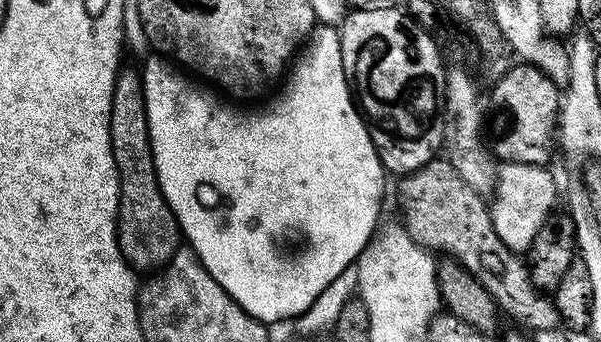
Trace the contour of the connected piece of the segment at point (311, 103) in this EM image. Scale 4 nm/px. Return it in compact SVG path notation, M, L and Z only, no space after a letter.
M330 24L315 25L285 79L286 87L284 82L277 91L278 99L267 110L237 110L236 107L221 102L216 95L201 90L196 83L189 82L185 73L174 74L175 67L169 61L158 56L153 57L147 57L146 67L141 67L140 70L151 152L154 153L155 171L158 173L162 195L166 197L170 210L178 218L181 237L190 241L187 242L189 249L193 250L203 268L212 275L216 284L220 284L220 288L224 288L224 292L228 292L228 296L232 296L232 300L236 300L236 304L240 304L245 314L251 314L256 321L263 324L285 323L298 318L332 284L332 280L335 280L340 272L357 263L359 254L374 237L380 226L378 213L382 210L382 193L386 190L386 178L388 179L387 171L382 169L380 151L371 140L367 123L352 97L352 86L342 63L342 40L339 31Z

